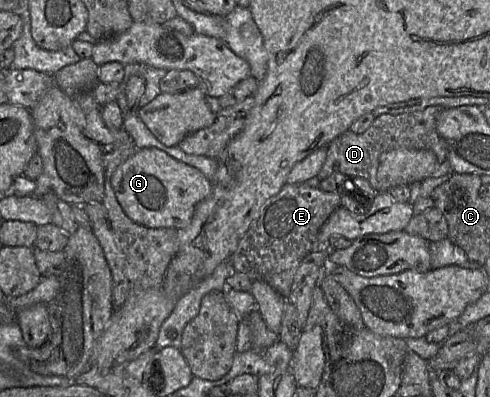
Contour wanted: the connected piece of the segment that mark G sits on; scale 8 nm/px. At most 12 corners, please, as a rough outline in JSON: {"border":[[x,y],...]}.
{"border":[[137,149],[112,176],[126,214],[186,228],[212,191],[199,169]]}

